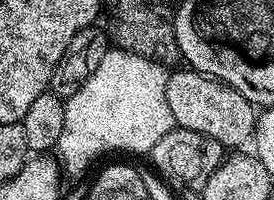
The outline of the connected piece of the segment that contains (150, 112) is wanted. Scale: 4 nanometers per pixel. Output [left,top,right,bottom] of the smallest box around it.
[56,49,176,176]

